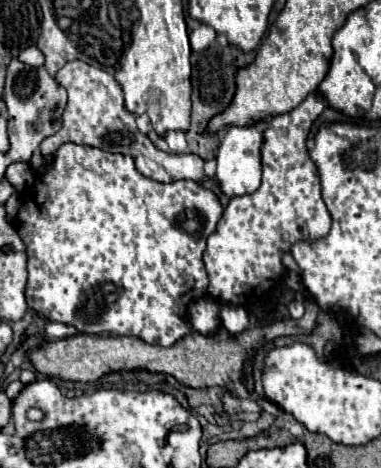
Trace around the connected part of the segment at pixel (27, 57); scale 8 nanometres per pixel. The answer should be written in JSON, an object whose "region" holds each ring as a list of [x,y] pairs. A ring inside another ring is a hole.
{"region":[[[27,47],[25,51],[21,51],[19,61],[21,61],[21,63],[27,63],[27,65],[31,65],[31,67],[41,67],[45,59],[43,59],[43,53],[41,53],[37,47]]]}

